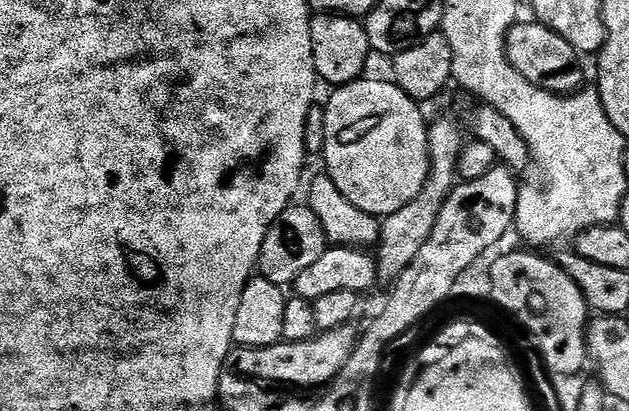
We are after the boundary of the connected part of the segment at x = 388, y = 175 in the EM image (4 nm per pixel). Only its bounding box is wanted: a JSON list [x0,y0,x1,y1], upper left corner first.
[325,78,430,218]

